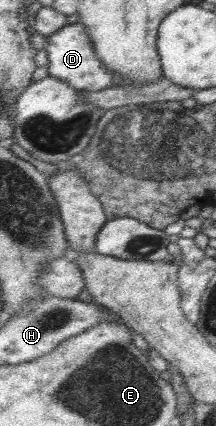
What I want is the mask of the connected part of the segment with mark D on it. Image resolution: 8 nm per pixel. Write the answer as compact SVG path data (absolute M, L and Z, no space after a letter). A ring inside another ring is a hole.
M71 20L63 28L53 32L48 37L47 58L49 59L47 72L48 76L53 78L61 78L61 82L67 82L69 86L73 86L79 91L98 91L119 86L119 76L111 74L97 58L93 44L89 40L89 34L85 30L85 26L78 21Z

